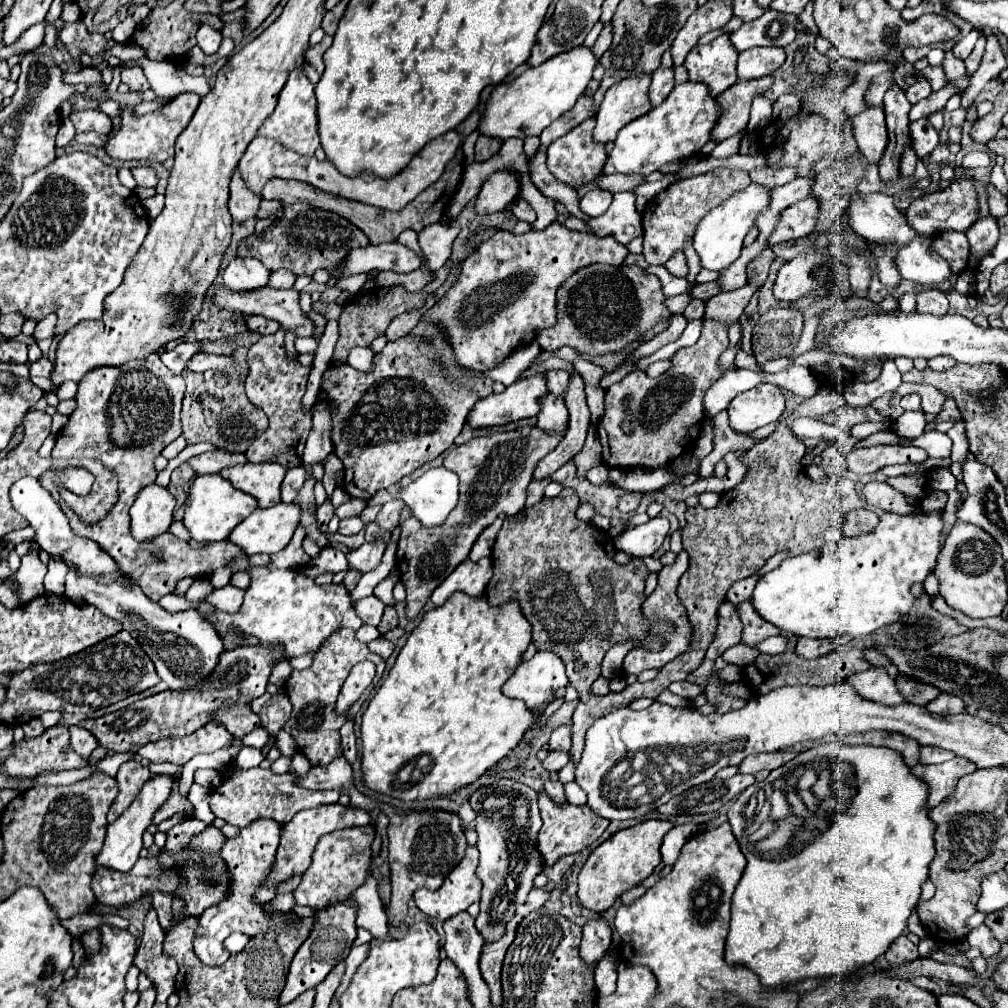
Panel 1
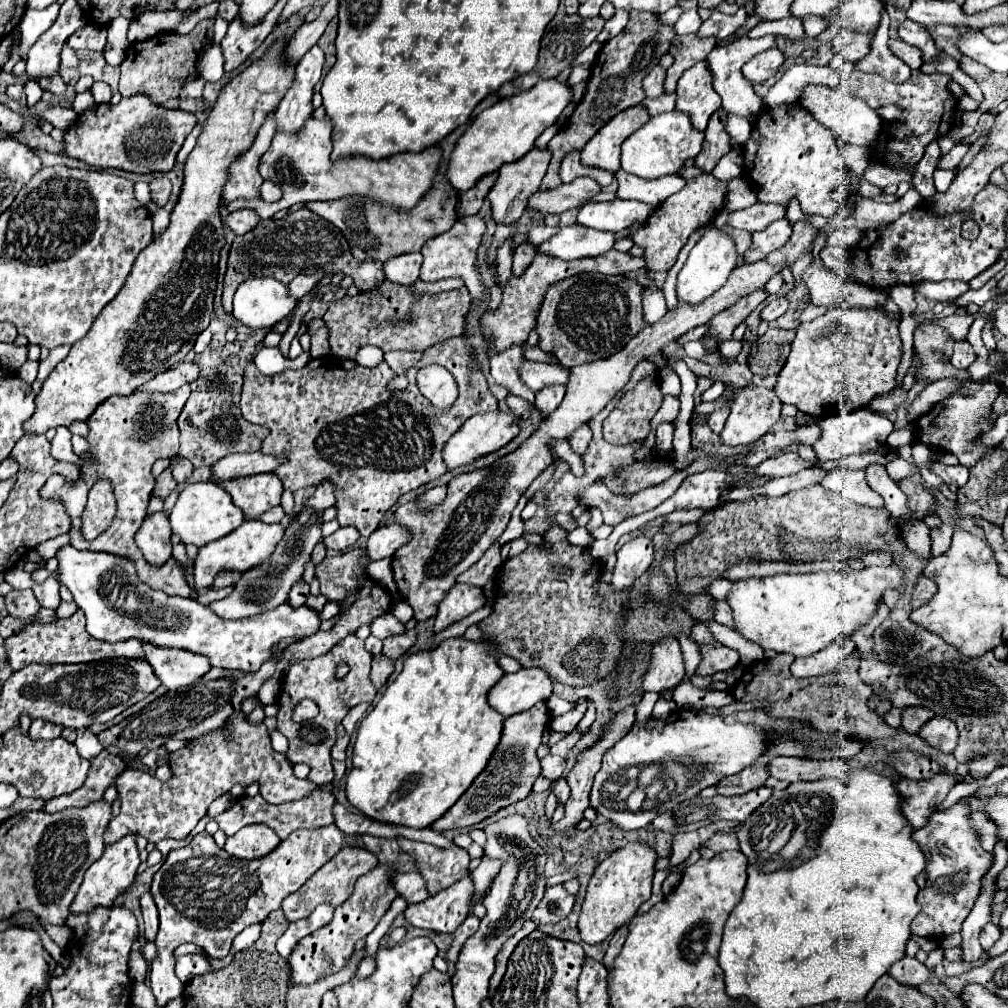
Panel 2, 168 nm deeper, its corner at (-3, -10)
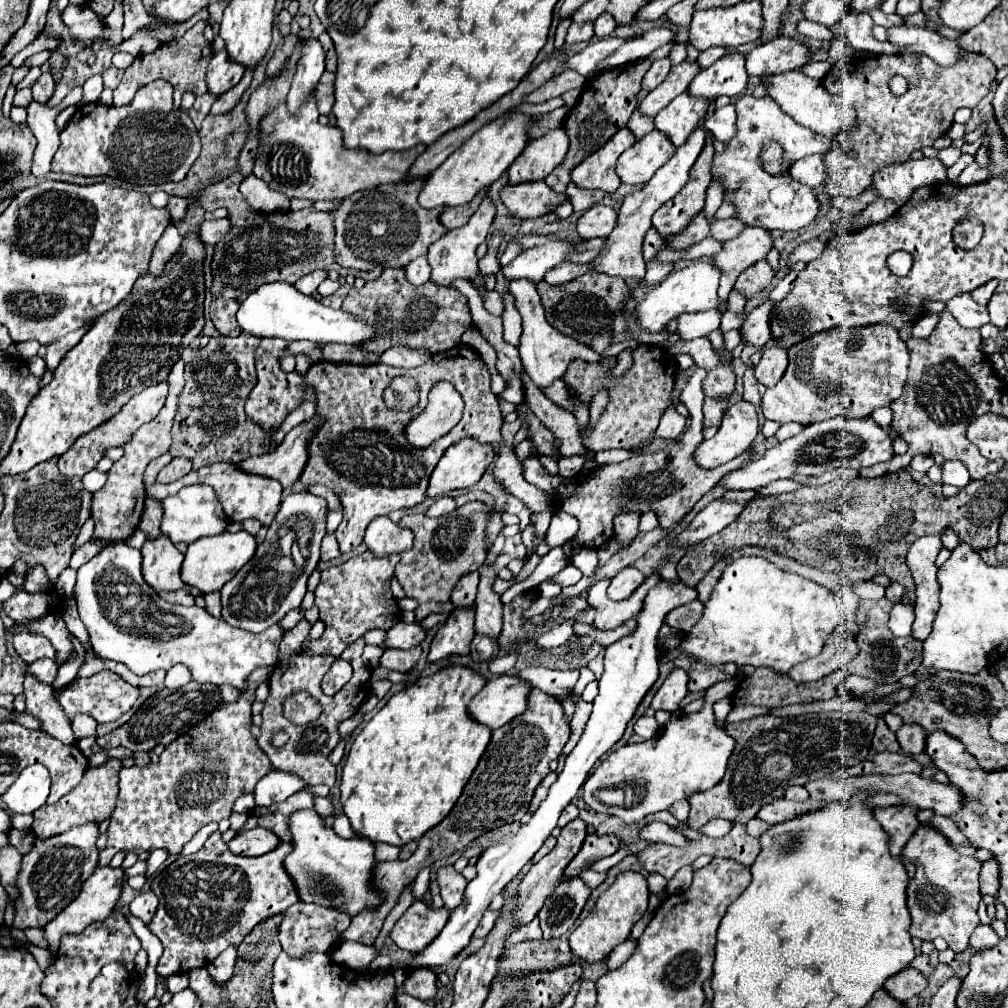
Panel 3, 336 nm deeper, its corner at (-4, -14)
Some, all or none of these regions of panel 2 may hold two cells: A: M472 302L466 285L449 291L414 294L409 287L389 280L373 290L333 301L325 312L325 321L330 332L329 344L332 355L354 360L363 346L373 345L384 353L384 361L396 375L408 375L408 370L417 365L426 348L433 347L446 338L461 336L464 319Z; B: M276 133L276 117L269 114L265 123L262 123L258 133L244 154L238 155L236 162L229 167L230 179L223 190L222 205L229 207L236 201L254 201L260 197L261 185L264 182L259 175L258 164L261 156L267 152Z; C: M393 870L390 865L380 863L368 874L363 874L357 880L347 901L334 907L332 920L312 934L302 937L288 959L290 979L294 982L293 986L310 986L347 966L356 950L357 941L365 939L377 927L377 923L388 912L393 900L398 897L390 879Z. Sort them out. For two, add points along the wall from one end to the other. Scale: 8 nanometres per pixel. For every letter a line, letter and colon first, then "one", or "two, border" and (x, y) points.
A: two, border (385, 353), (392, 349), (418, 350), (421, 353)
B: one
C: one

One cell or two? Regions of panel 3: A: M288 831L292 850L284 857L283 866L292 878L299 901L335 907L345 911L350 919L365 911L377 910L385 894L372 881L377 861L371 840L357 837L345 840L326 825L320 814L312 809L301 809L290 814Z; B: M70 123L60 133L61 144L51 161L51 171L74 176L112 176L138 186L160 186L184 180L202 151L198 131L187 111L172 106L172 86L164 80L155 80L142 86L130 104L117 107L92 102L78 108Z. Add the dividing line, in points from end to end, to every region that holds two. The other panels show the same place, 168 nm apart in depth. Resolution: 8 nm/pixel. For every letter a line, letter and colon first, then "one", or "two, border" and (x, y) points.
A: one
B: one

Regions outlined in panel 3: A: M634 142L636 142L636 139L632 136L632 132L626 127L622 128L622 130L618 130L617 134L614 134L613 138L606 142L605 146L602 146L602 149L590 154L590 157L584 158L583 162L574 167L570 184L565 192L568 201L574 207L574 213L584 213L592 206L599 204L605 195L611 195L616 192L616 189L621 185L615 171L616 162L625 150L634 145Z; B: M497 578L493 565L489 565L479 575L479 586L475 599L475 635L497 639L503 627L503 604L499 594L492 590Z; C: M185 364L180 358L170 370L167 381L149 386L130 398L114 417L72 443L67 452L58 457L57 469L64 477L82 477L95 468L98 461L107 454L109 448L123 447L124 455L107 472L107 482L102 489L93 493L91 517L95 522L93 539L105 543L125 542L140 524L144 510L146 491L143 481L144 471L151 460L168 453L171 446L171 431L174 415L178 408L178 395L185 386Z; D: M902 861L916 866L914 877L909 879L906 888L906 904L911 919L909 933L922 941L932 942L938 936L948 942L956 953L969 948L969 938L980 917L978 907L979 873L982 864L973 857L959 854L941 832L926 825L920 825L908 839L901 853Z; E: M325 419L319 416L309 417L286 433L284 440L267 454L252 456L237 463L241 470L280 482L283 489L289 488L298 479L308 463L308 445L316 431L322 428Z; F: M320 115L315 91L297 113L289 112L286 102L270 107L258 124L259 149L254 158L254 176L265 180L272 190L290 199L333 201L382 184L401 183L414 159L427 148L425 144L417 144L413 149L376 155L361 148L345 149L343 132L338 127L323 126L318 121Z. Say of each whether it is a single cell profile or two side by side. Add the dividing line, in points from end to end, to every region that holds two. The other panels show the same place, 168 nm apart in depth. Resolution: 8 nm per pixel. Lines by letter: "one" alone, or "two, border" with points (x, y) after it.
A: two, border (571, 180), (575, 185), (582, 188), (600, 189), (605, 194)
B: one
C: two, border (167, 380), (168, 389), (162, 409), (152, 420), (144, 423), (122, 446)
D: one
E: one
F: one

